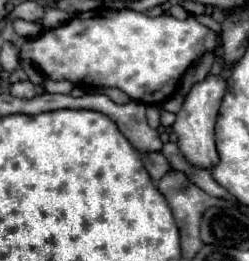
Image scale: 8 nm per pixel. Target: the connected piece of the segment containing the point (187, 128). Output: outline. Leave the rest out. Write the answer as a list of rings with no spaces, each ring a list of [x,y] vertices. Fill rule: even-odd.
[[[207,76],[203,82],[199,82],[191,88],[191,92],[187,94],[187,98],[183,102],[183,108],[177,112],[173,132],[177,134],[177,144],[179,144],[181,154],[193,168],[211,170],[219,162],[213,128],[215,128],[215,120],[219,114],[219,104],[223,100],[223,94],[225,94],[225,82],[221,78]]]

